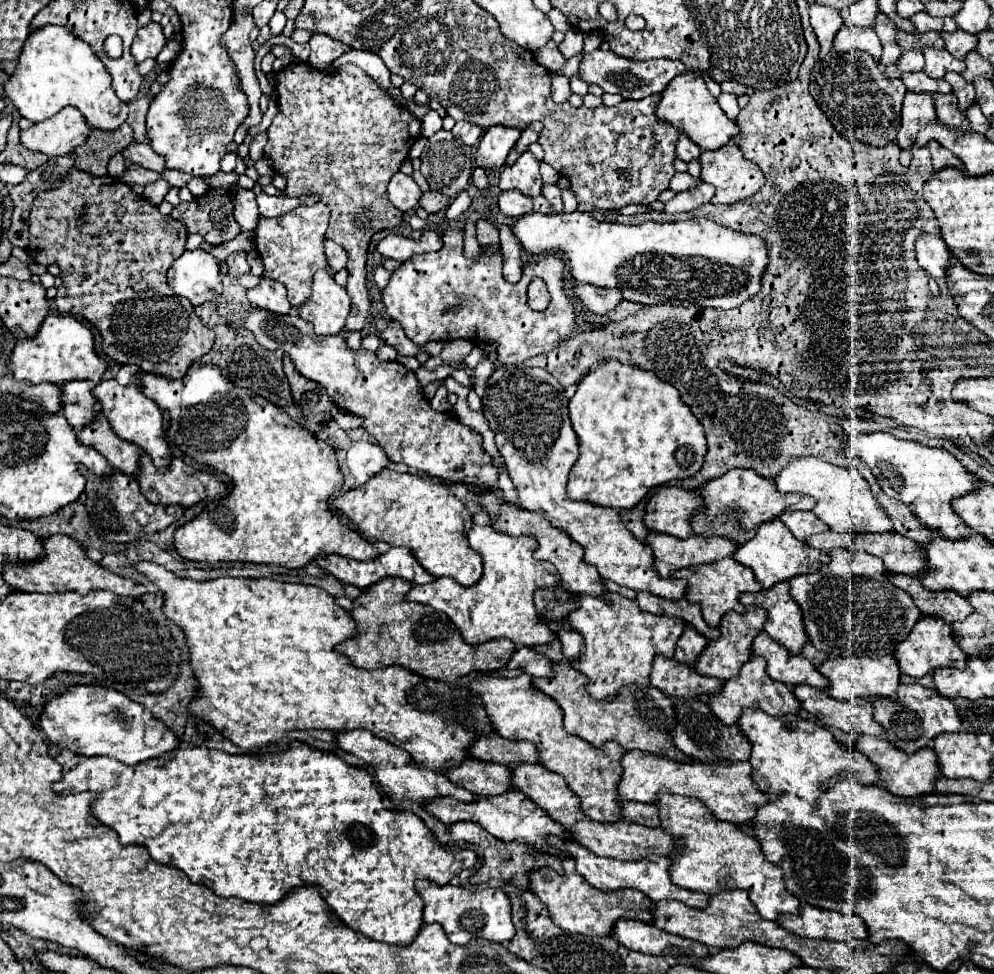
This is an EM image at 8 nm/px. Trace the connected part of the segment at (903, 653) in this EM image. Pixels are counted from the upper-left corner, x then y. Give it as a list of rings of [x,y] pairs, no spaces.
[[[928,616],[918,620],[918,624],[908,634],[908,638],[898,644],[896,658],[900,662],[902,672],[912,678],[922,678],[936,668],[960,668],[962,670],[962,668],[966,668],[966,662],[968,662],[968,656],[964,656],[964,652],[960,652],[956,640],[954,640],[950,624],[944,620],[932,620]]]

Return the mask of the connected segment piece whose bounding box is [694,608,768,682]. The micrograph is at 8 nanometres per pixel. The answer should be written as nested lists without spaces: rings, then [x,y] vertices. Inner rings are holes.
[[[750,608],[744,614],[728,612],[720,622],[720,640],[710,642],[708,648],[702,652],[700,660],[696,662],[694,670],[702,676],[714,676],[720,682],[728,682],[740,674],[740,668],[750,660],[752,656],[752,640],[764,630],[764,624],[768,622],[768,614],[762,608]]]

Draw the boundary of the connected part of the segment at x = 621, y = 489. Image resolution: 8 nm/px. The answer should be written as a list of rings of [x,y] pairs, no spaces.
[[[618,360],[604,362],[602,368],[588,372],[578,382],[578,390],[570,400],[570,420],[580,442],[580,456],[568,476],[568,498],[604,508],[632,510],[650,488],[696,476],[702,470],[708,450],[702,424],[680,400],[674,386],[652,372],[620,364]]]

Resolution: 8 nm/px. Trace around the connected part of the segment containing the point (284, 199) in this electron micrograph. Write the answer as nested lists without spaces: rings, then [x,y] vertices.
[[[258,194],[258,206],[260,206],[260,216],[280,216],[286,214],[288,210],[294,210],[296,206],[311,206],[319,201],[317,195],[302,196],[300,198],[290,198],[288,196],[268,196],[268,194]]]

